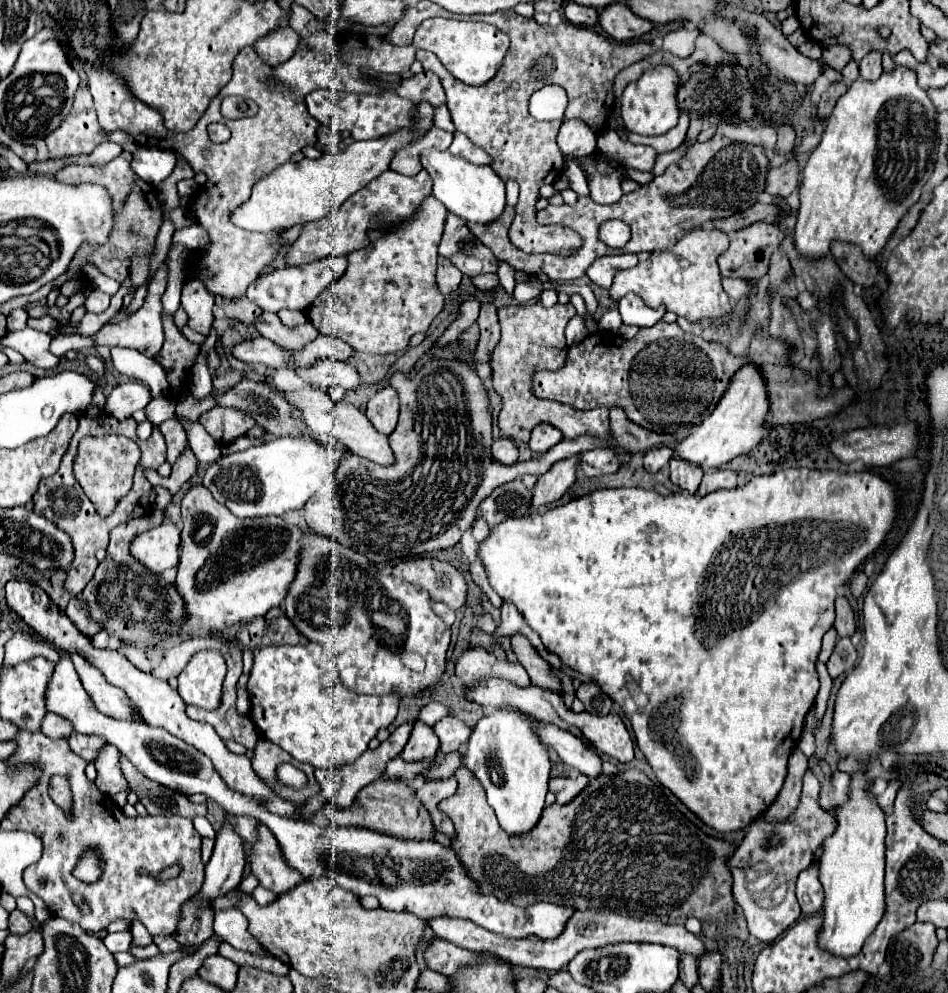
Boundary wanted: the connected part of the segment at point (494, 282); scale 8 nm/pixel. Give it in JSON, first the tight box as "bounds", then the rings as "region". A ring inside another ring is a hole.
{"bounds":[472,274,499,290],"region":[[[496,274],[478,275],[472,279],[473,284],[481,290],[490,290],[499,285],[499,279]]]}

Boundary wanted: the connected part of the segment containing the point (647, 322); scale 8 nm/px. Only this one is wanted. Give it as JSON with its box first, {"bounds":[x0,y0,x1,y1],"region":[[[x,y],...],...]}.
{"bounds":[618,294,664,326],"region":[[[626,294],[618,302],[618,310],[622,314],[624,324],[632,324],[632,326],[654,326],[662,318],[662,314],[664,314],[664,308],[652,310],[636,294]]]}

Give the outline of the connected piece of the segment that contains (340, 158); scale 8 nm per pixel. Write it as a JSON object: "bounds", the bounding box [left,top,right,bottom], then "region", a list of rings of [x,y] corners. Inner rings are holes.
{"bounds":[230,102,434,232],"region":[[[428,102],[414,104],[414,120],[410,120],[410,128],[400,128],[390,136],[380,136],[378,140],[362,140],[350,144],[346,150],[338,154],[324,154],[318,160],[304,158],[302,162],[286,162],[278,166],[268,178],[260,180],[254,186],[254,192],[248,202],[236,208],[230,220],[244,230],[270,232],[270,230],[288,230],[294,224],[306,224],[324,218],[326,214],[337,214],[340,206],[360,188],[364,188],[372,178],[380,176],[388,170],[390,160],[398,148],[406,148],[410,140],[418,140],[418,136],[426,136],[432,128],[434,106]]]}

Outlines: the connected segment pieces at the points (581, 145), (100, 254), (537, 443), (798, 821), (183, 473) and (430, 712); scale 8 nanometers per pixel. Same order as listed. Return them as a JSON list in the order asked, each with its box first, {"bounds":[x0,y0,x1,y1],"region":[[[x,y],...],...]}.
[{"bounds":[558,120,596,160],"region":[[[564,120],[558,134],[558,146],[564,158],[578,160],[596,152],[596,134],[582,120]]]},{"bounds":[56,152,162,282],"region":[[[122,152],[118,158],[108,162],[104,168],[88,168],[88,166],[84,168],[84,166],[72,164],[72,166],[66,166],[60,172],[56,172],[56,180],[64,182],[64,184],[84,184],[84,182],[102,184],[110,192],[110,200],[114,204],[114,228],[110,232],[110,240],[106,240],[106,244],[100,244],[98,248],[86,244],[86,248],[82,248],[76,254],[76,258],[72,262],[72,272],[80,270],[80,264],[84,260],[92,260],[100,272],[104,272],[106,276],[110,276],[118,282],[124,282],[128,276],[130,256],[136,252],[146,254],[154,246],[156,234],[162,224],[162,212],[158,206],[156,188],[146,184],[138,176],[134,176],[134,172],[130,168],[130,160],[132,160],[132,154]]]},{"bounds":[530,424,562,454],"region":[[[538,424],[534,430],[532,430],[532,436],[530,436],[530,450],[536,452],[536,454],[544,454],[548,452],[550,448],[554,448],[560,440],[562,440],[562,432],[558,432],[558,428],[550,426],[550,424]]]},{"bounds":[728,770,836,942],"region":[[[808,770],[804,774],[802,798],[794,814],[790,814],[782,822],[754,822],[742,844],[730,856],[728,866],[734,876],[734,888],[738,888],[738,894],[734,894],[734,898],[744,910],[750,934],[760,942],[776,940],[788,926],[792,926],[800,918],[800,906],[794,894],[796,878],[804,868],[810,866],[814,852],[824,842],[824,838],[832,836],[836,830],[836,818],[818,802],[820,788],[822,786],[818,778],[812,770]]]},{"bounds":[146,450,198,494],"region":[[[186,450],[172,466],[172,474],[168,478],[162,478],[162,476],[158,478],[158,472],[152,472],[152,470],[146,472],[146,478],[152,482],[152,486],[162,486],[162,488],[170,490],[172,494],[176,494],[180,490],[180,486],[196,472],[196,464],[198,464],[198,460],[192,454],[192,450]]]},{"bounds":[418,702,448,726],"region":[[[428,702],[422,710],[420,710],[420,716],[418,716],[418,720],[422,720],[424,724],[428,724],[428,726],[434,726],[440,718],[444,718],[448,714],[448,710],[446,710],[446,706],[444,704],[440,704],[440,702]]]}]

